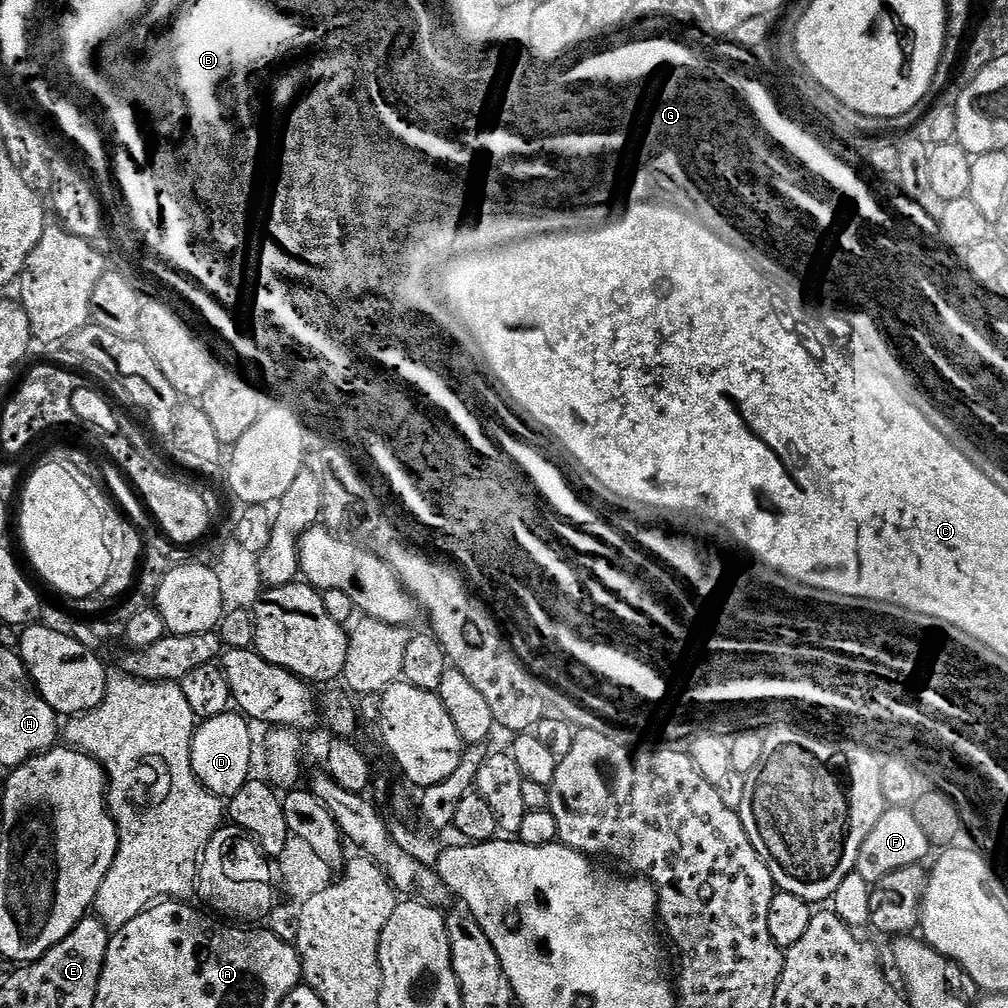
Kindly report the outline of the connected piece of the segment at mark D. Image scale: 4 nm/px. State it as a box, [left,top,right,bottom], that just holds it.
[192,710,252,798]

